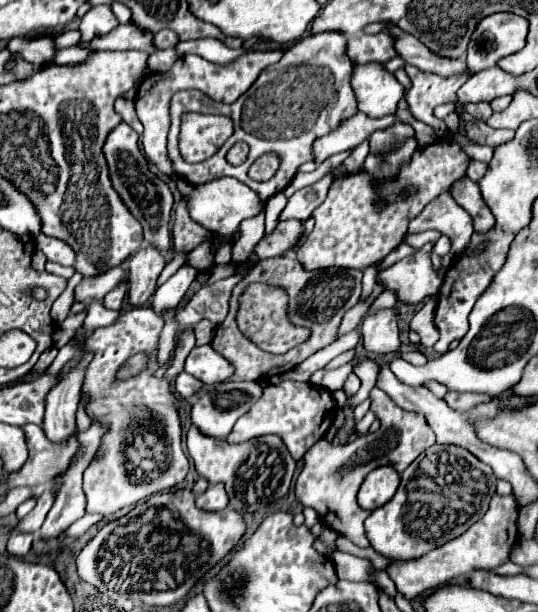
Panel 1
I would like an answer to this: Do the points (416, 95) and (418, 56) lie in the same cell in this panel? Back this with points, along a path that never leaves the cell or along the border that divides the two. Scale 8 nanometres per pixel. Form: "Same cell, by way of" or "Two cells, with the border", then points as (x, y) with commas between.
Two cells, with the border (406, 64), (417, 67), (419, 70), (422, 71), (431, 71), (435, 74), (443, 76), (450, 76), (453, 74), (459, 74), (461, 72), (467, 72)

